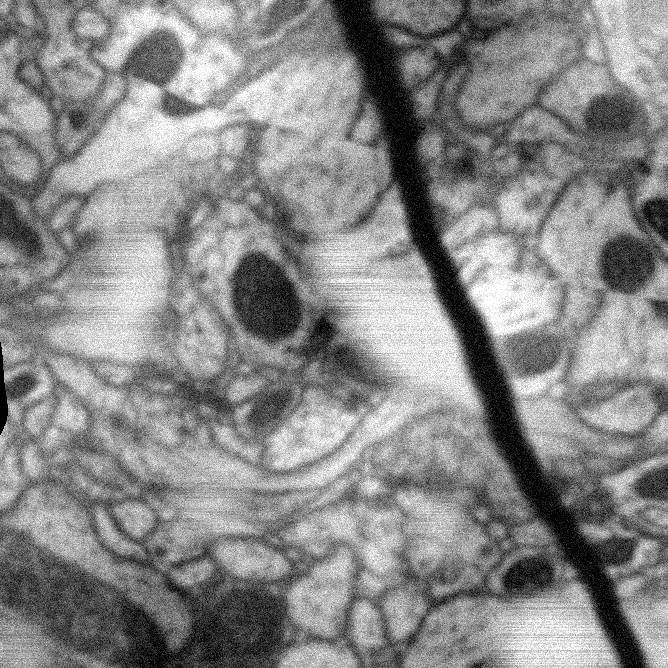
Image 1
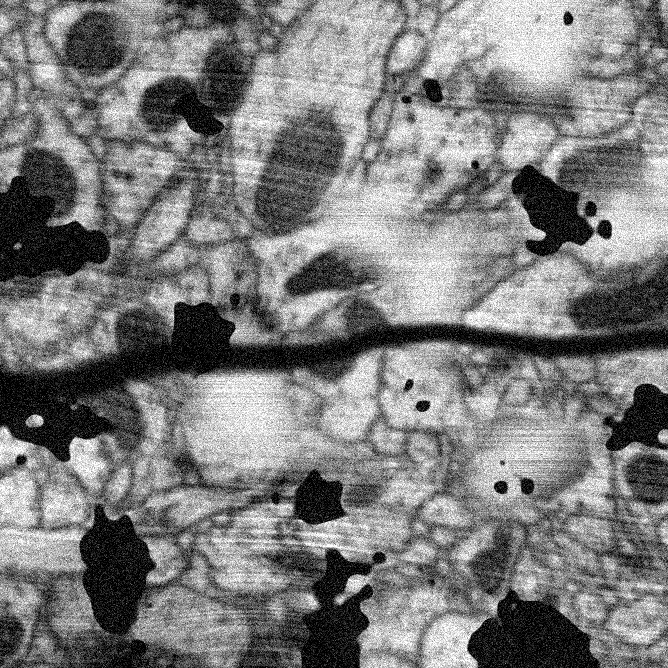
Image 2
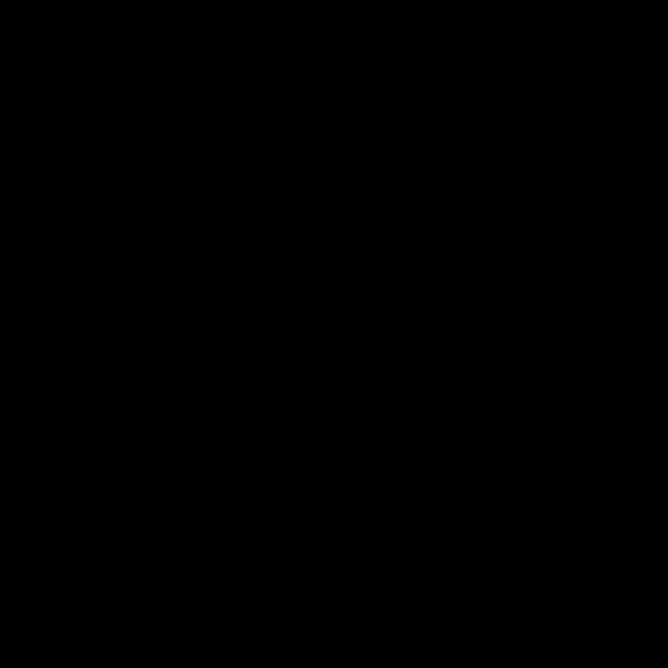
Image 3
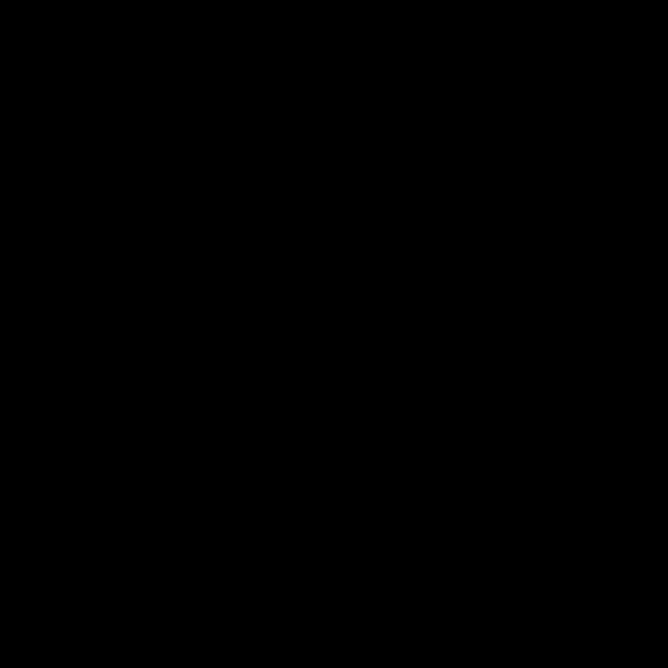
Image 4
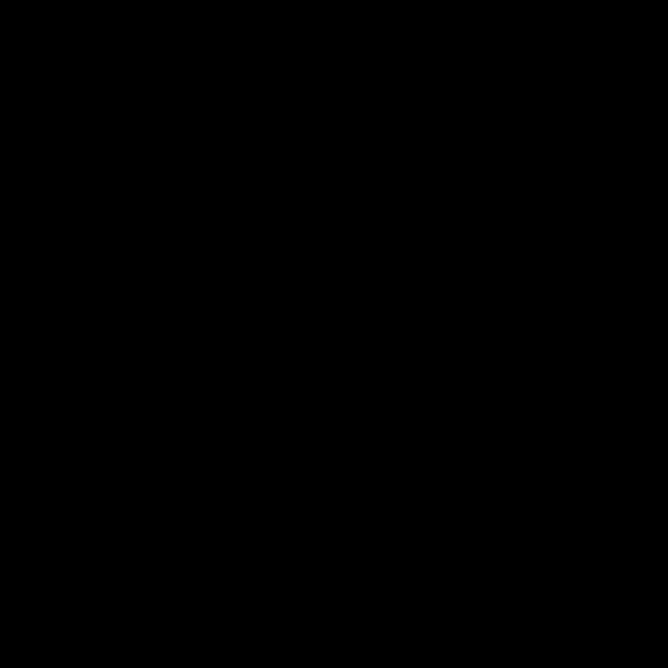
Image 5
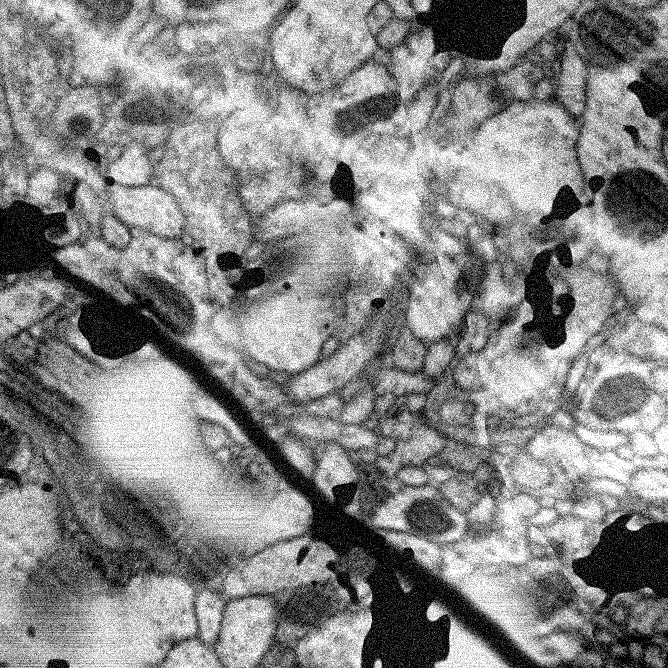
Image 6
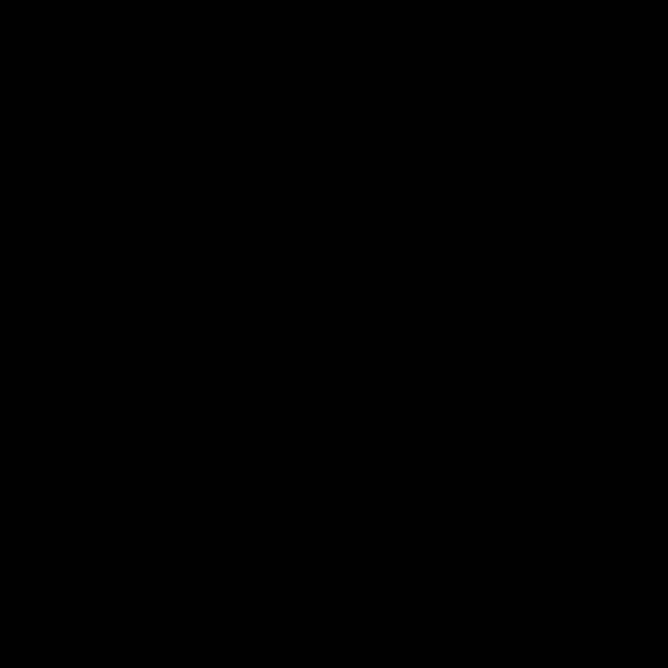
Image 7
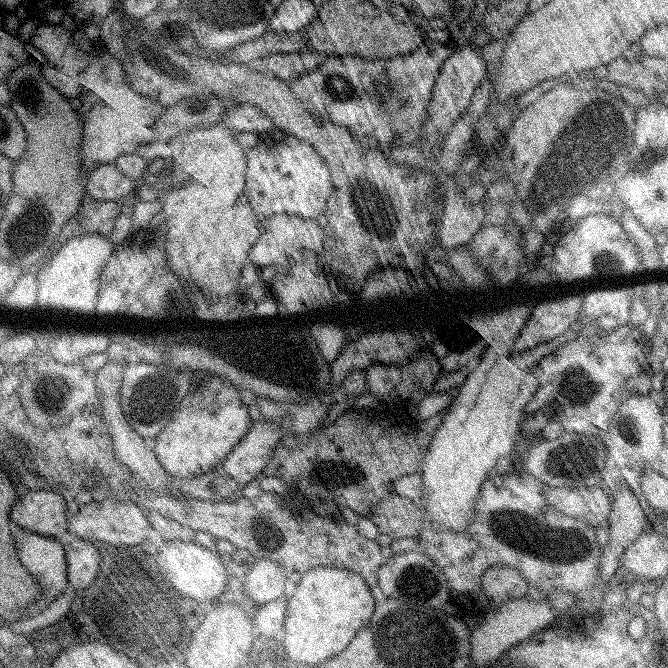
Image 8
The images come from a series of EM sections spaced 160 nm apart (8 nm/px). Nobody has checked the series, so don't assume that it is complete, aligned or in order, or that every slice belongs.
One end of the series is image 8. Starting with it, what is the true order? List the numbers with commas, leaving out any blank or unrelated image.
8, 1, 6, 2

